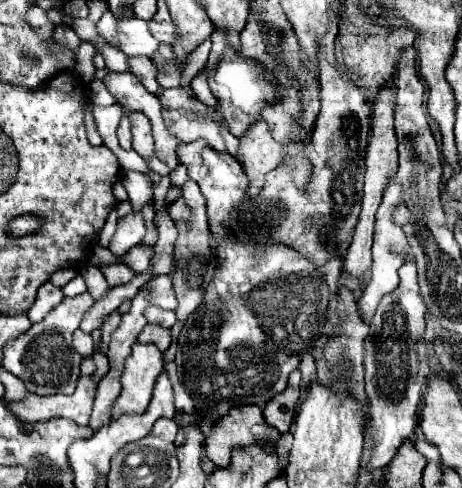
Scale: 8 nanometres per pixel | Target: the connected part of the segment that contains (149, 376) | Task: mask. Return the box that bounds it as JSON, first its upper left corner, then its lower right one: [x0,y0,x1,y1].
[112,343,164,415]

